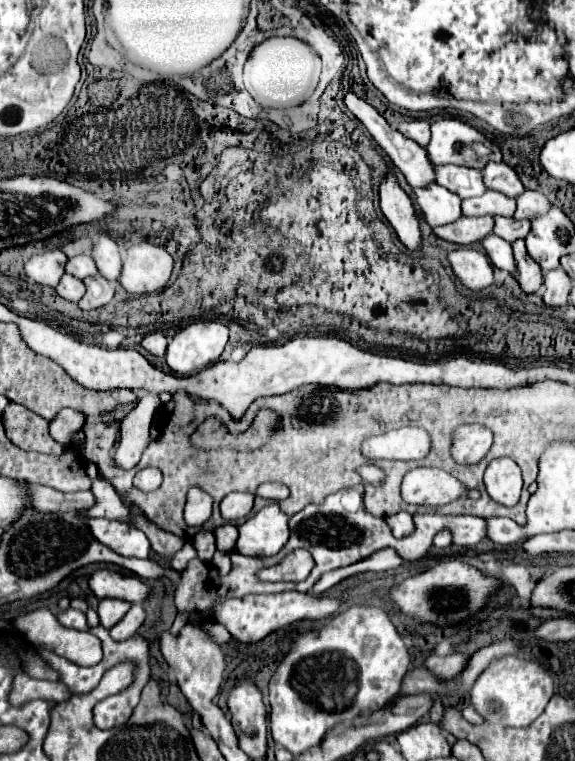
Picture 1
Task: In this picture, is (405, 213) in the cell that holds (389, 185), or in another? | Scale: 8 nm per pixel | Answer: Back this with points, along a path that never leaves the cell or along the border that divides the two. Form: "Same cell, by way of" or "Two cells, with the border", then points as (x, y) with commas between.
Same cell, by way of (400, 197)

